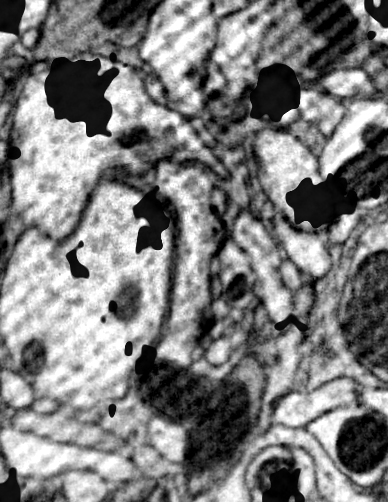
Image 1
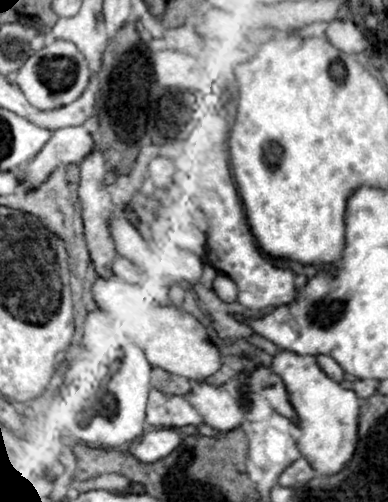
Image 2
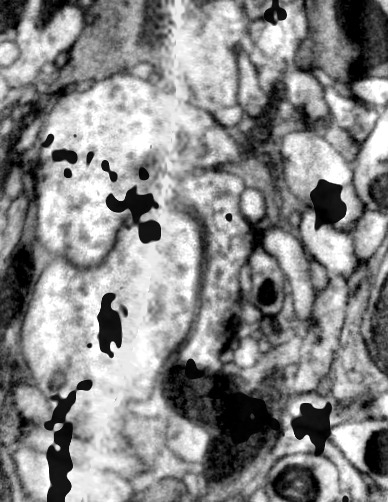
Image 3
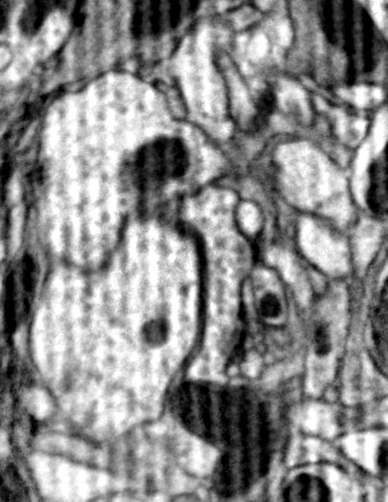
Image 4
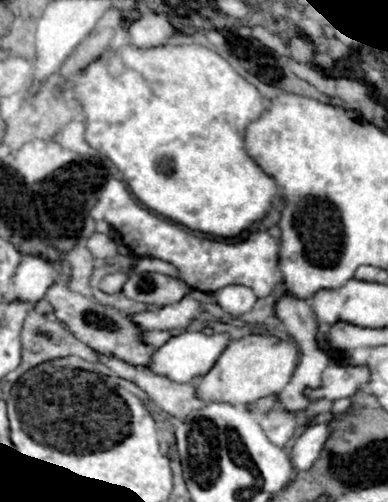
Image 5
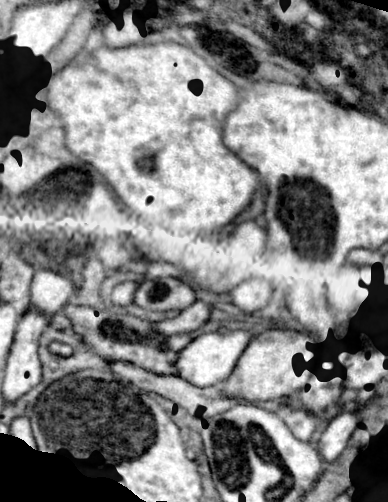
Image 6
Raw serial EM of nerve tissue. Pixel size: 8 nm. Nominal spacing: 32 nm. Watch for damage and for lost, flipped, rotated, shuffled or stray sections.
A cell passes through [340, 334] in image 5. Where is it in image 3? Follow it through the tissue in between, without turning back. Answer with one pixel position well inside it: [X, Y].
[250, 98]

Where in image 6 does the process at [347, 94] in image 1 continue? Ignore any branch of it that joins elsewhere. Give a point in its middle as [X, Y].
[333, 442]

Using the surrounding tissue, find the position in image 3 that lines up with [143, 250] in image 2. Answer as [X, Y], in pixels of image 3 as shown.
[295, 291]

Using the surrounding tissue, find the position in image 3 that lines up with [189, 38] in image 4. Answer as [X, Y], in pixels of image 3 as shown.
[198, 21]

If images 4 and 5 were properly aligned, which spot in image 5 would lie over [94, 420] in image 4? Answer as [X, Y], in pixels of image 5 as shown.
[108, 78]

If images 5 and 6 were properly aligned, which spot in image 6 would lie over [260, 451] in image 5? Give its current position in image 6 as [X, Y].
[287, 447]

